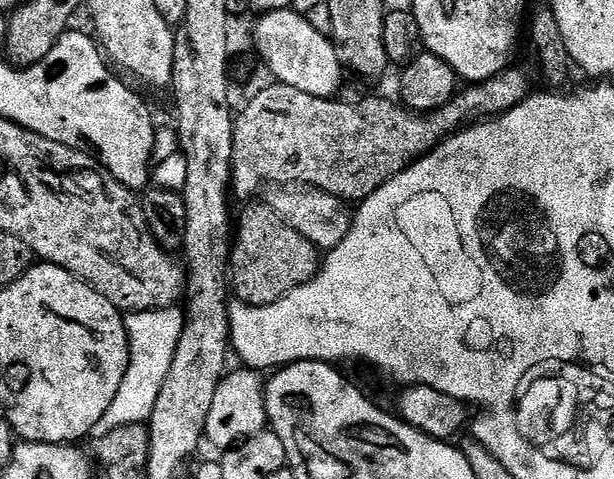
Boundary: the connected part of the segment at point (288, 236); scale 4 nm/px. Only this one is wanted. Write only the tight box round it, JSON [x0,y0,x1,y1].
[230,202,322,306]

